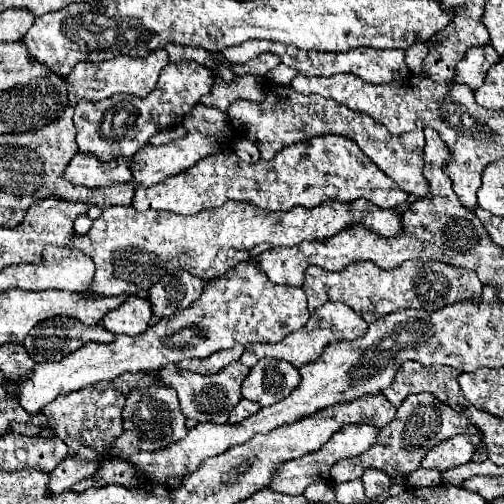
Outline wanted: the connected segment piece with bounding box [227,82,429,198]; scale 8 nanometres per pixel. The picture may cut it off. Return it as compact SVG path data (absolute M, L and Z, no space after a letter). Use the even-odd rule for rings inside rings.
M265 82L265 90L267 90L265 102L253 104L237 100L227 110L235 130L259 148L263 160L271 160L277 152L281 152L289 144L297 144L313 136L339 134L357 142L365 152L365 156L371 158L391 180L395 180L401 190L405 190L415 198L425 198L429 194L429 184L425 182L423 176L423 148L425 148L423 130L391 136L389 130L373 122L373 118L361 112L353 112L339 102L325 100L323 96L297 94L293 92L291 86L277 86L271 82Z

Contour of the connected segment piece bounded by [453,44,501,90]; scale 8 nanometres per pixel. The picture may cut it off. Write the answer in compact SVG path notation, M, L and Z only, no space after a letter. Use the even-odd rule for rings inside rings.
M491 44L485 46L473 46L467 50L465 58L461 58L455 66L455 84L467 84L471 90L477 90L485 76L489 66L497 64L501 60L501 56L493 50Z

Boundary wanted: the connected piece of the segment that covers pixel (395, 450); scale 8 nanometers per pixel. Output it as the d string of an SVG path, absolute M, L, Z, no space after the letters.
M413 394L409 396L399 408L397 414L393 418L393 422L389 422L389 426L381 428L377 434L375 444L365 450L359 456L353 458L345 458L333 464L331 468L331 480L333 482L351 482L363 476L365 470L375 468L381 470L389 476L403 476L403 474L411 474L413 470L417 470L421 466L423 456L437 446L437 442L449 440L457 434L477 434L479 430L463 416L457 414L451 406L445 406L441 402L437 402L437 398L433 398L433 394Z

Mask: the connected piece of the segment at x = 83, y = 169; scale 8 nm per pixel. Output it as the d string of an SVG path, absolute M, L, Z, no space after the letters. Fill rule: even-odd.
M75 154L75 158L65 168L63 178L85 188L129 182L129 160L131 158L117 158L117 162L97 162L97 158L89 158L89 154Z

